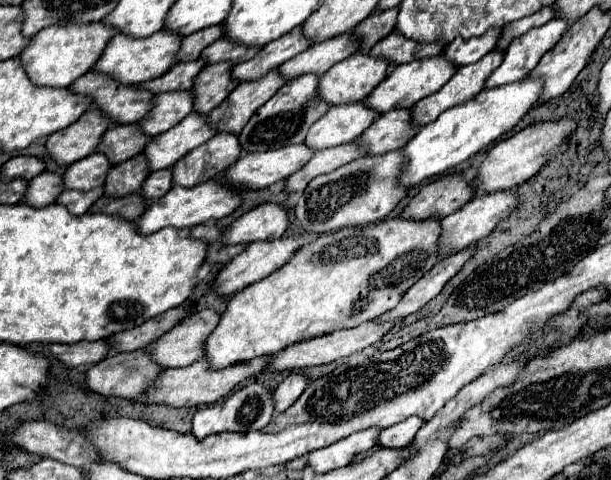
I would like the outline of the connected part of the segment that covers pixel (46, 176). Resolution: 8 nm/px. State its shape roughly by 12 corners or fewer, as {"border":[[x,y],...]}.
{"border":[[51,171],[37,175],[23,199],[45,207],[63,193],[63,177]]}

